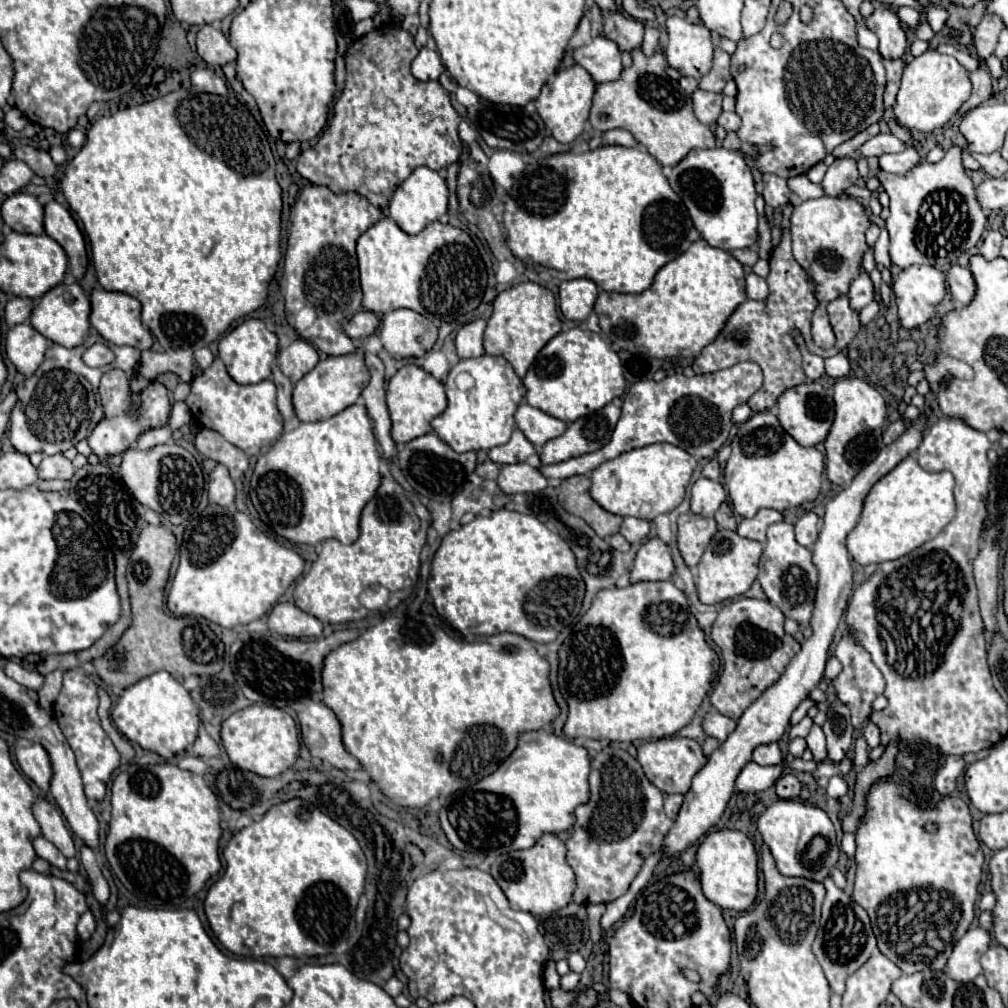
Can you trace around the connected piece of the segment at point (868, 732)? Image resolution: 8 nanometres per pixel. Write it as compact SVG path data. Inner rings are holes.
M868 720L868 722L864 724L864 730L862 730L862 732L864 732L870 748L876 748L876 746L880 744L880 730L878 730L878 726L876 726L874 722Z

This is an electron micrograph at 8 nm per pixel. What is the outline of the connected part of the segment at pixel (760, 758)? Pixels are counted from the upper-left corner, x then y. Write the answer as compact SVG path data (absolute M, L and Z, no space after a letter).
M772 742L772 744L758 746L754 750L754 756L752 758L760 766L772 766L772 764L780 764L782 762L782 752L780 752L780 746L776 742Z

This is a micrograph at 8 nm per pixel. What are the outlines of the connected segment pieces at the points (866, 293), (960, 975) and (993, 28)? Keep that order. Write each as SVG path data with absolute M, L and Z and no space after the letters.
M862 270L860 278L856 278L850 286L850 292L848 292L848 298L850 298L850 308L854 312L860 312L866 304L872 302L872 296L874 296L874 286L872 286L872 280L870 276Z
M972 926L954 946L954 952L948 958L944 972L952 980L958 980L958 982L974 980L978 974L982 974L980 956L986 952L990 942L992 942L992 938L990 938L988 930L984 930L980 926Z
M986 14L980 20L980 24L974 28L974 50L982 60L986 60L990 54L994 54L1002 28L1004 28L1002 18L998 18L994 14Z

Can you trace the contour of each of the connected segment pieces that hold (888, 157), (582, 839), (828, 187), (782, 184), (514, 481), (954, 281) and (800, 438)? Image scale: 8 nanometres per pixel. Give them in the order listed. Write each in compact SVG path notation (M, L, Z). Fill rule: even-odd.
M912 146L906 148L900 154L882 154L880 156L880 168L884 172L892 172L892 174L898 174L898 176L904 176L916 164L920 164L920 154Z
M604 748L592 758L592 772L590 772L590 802L576 808L576 824L572 828L572 836L566 842L568 846L568 864L572 866L576 874L576 892L574 902L578 904L598 904L598 902L612 902L618 896L622 896L632 880L636 878L642 862L654 854L666 836L670 828L674 826L674 820L670 820L664 814L662 802L664 794L650 784L646 778L642 766L634 756L630 756L626 750L620 748Z
M840 158L828 166L822 186L828 196L840 196L842 190L856 184L858 178L860 178L860 174L856 168L856 160L854 158Z
M764 174L764 200L772 208L782 208L790 200L790 188L786 184L786 178L780 178L776 174Z
M526 462L502 466L498 476L498 486L506 494L520 494L520 492L538 492L548 486L548 480L540 474L538 468L532 468Z
M952 266L948 274L948 286L958 306L966 306L974 298L974 276L968 268Z
M806 382L786 390L778 400L778 420L782 428L802 446L816 446L824 442L834 422L834 400L830 390L826 390L820 382Z

